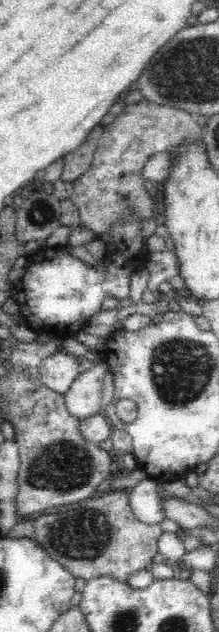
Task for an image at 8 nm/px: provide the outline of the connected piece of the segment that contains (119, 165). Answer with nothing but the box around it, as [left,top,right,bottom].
[69,98,203,234]

